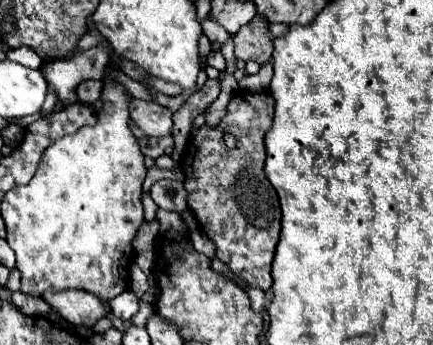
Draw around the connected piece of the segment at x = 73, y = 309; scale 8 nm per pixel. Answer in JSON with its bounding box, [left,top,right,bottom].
[44,289,106,327]

